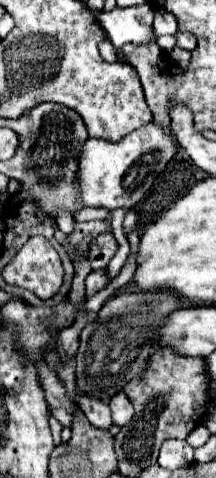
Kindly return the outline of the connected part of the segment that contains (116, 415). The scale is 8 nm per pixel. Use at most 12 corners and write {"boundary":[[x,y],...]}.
{"boundary":[[125,392],[111,398],[113,422],[125,426],[133,418],[133,406]]}

